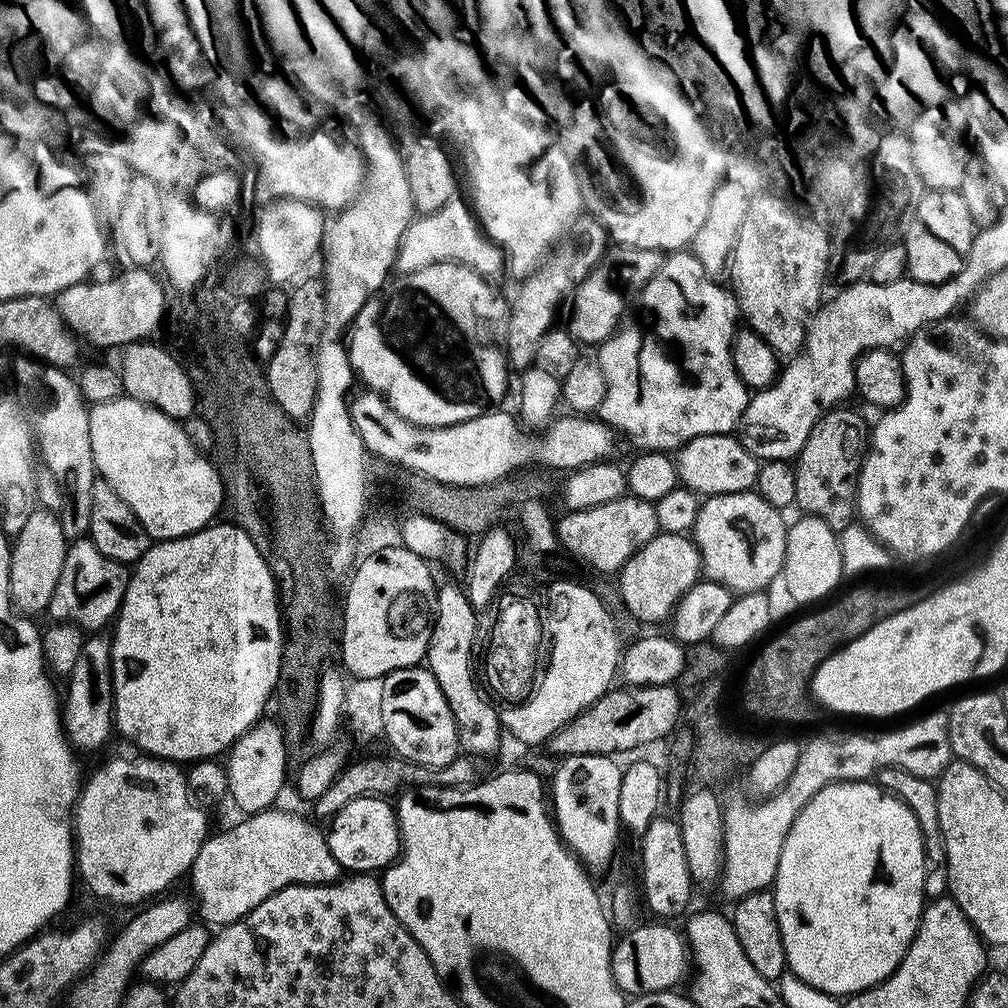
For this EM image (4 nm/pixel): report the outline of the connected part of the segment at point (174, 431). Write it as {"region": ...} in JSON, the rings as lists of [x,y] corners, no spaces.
{"region":[[[121,398],[91,405],[90,446],[94,454],[99,479],[105,480],[130,506],[153,541],[177,540],[207,528],[217,519],[216,511],[226,500],[226,484],[221,473],[199,452],[191,435],[171,416],[162,414],[157,408],[143,404],[141,400]]]}

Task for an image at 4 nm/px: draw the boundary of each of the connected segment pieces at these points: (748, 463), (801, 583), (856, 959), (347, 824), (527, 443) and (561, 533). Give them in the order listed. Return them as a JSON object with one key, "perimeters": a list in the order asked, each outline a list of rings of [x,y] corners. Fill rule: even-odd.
{"perimeters":[[[[706,434],[694,438],[678,449],[674,461],[677,481],[700,498],[755,489],[761,465],[761,461],[747,452],[732,434]]],[[[804,514],[799,518],[801,520],[791,521],[788,524],[782,581],[784,580],[785,590],[798,603],[812,606],[833,595],[831,592],[839,586],[844,576],[844,567],[840,554],[840,541],[833,528],[817,516]],[[815,600],[820,601],[815,602]]],[[[872,782],[827,784],[821,792],[814,794],[814,798],[810,798],[810,802],[806,802],[806,806],[796,815],[796,821],[790,826],[790,830],[786,834],[786,842],[780,851],[778,866],[776,867],[776,879],[774,887],[771,889],[776,907],[776,925],[780,931],[782,946],[788,963],[787,971],[791,975],[802,978],[802,982],[806,982],[823,992],[829,992],[837,998],[847,998],[855,993],[864,992],[868,988],[874,987],[875,984],[887,980],[893,970],[900,965],[900,959],[906,954],[906,950],[916,933],[920,913],[926,907],[925,875],[924,836],[920,832],[914,814],[899,798]]],[[[383,795],[354,798],[333,816],[326,828],[330,854],[341,869],[352,874],[376,874],[388,867],[402,851],[396,809]]],[[[369,391],[358,395],[349,405],[352,421],[365,449],[377,458],[446,485],[478,487],[493,484],[513,473],[512,470],[522,460],[535,457],[545,469],[554,472],[575,471],[592,463],[607,461],[618,439],[617,433],[603,420],[578,414],[553,419],[539,435],[541,438],[538,442],[534,438],[522,438],[521,423],[513,413],[508,412],[488,410],[468,421],[426,428],[411,424],[392,409],[383,395]]],[[[625,494],[614,502],[606,502],[602,506],[593,508],[578,508],[568,510],[563,513],[565,516],[559,518],[555,525],[555,532],[558,537],[558,544],[561,549],[565,548],[572,556],[577,556],[584,564],[589,564],[592,568],[597,568],[600,572],[619,573],[623,564],[638,551],[650,538],[655,536],[658,529],[656,527],[656,510],[651,500],[640,500],[638,497]]]]}

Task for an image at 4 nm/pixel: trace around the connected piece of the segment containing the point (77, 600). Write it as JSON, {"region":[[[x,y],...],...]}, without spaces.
{"region":[[[76,538],[65,547],[62,572],[58,574],[58,580],[54,586],[54,592],[46,609],[47,615],[52,615],[53,621],[62,624],[73,624],[84,634],[100,634],[115,621],[116,613],[120,611],[120,603],[124,601],[126,586],[128,585],[129,573],[125,565],[119,564],[117,560],[106,558],[98,546],[87,538]]]}

